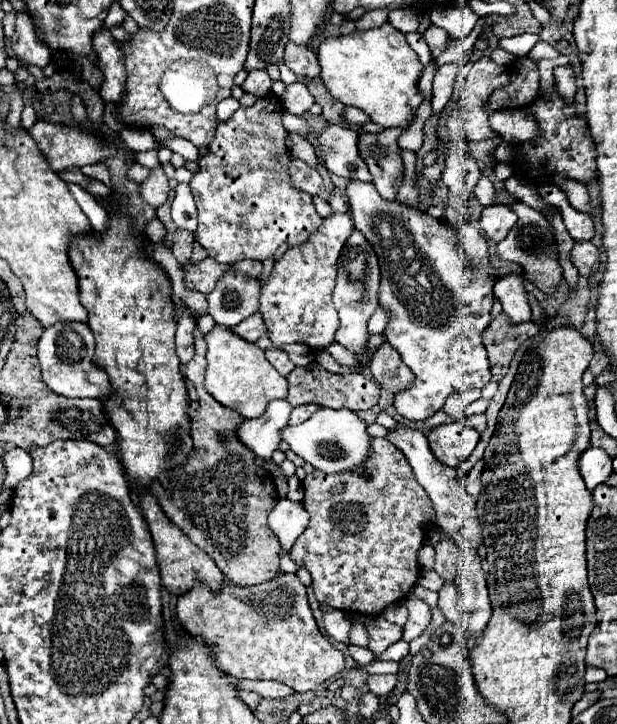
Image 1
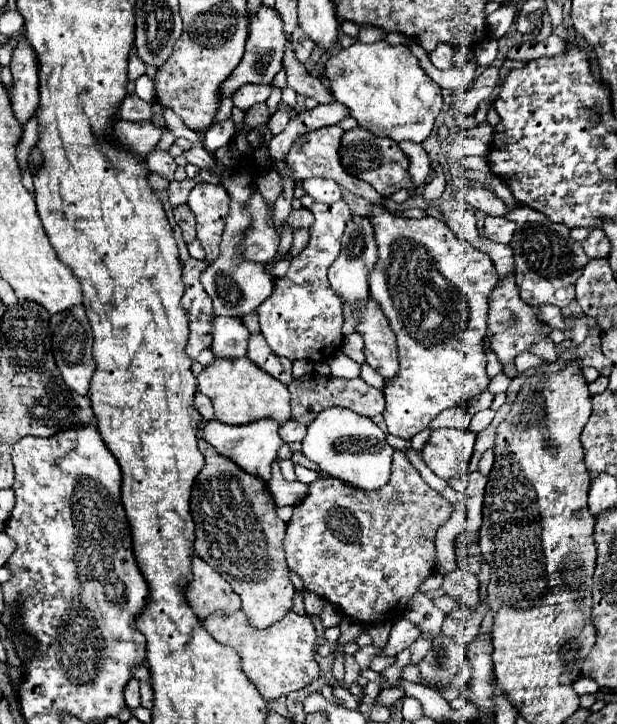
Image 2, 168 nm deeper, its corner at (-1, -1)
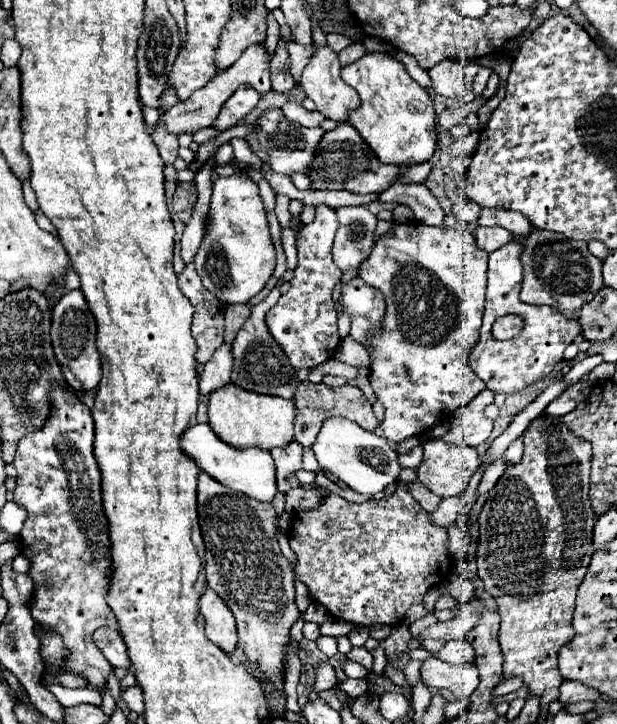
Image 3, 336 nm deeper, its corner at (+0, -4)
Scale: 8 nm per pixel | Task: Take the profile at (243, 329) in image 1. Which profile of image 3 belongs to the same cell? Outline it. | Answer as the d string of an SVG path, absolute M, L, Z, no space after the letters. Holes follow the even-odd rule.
M223 342L215 350L213 358L205 364L205 370L203 370L201 380L199 380L199 392L203 396L207 396L213 390L225 386L229 382L231 370L233 370L233 348L231 348L231 344Z

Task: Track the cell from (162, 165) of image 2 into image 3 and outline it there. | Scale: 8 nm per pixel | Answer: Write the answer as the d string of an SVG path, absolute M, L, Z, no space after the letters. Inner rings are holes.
M155 128L155 132L153 132L153 142L155 142L155 146L159 148L159 154L161 154L161 158L165 160L165 164L173 164L175 158L177 158L177 148L179 148L177 138L175 138L175 136L169 136L169 134L165 132L165 128Z

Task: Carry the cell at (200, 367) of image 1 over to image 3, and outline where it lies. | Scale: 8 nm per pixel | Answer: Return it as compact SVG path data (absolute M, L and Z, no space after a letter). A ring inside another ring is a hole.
M201 472L197 488L197 512L205 540L207 586L229 604L237 620L239 642L229 658L233 664L241 664L245 660L261 664L261 670L277 684L277 688L281 688L283 644L287 642L289 630L301 612L295 604L293 570L287 558L281 554L277 542L275 508L245 494L237 494L207 472Z

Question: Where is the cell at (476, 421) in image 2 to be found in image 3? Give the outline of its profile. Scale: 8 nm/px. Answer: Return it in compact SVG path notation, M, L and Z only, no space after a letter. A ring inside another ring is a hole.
M486 388L467 406L455 410L451 428L443 438L459 446L479 446L481 442L485 442L493 429L493 421L484 415L484 408L491 401L494 401L494 393ZM471 426L477 426L477 428L471 428Z

